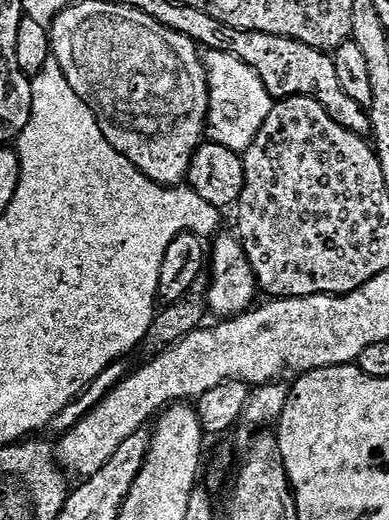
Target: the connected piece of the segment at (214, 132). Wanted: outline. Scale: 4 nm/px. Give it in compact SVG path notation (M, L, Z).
M206 50L203 62L209 82L208 138L227 149L243 153L249 148L251 141L255 141L275 100L263 85L259 73L255 73L251 65L239 61L239 57L226 51Z

